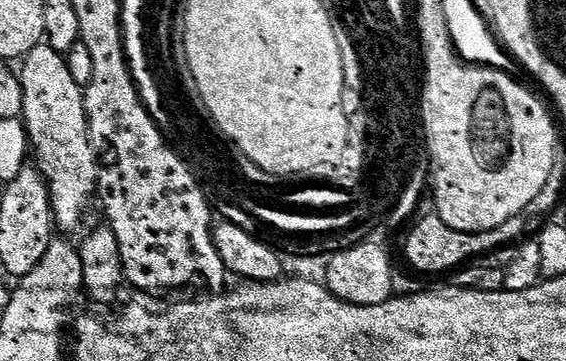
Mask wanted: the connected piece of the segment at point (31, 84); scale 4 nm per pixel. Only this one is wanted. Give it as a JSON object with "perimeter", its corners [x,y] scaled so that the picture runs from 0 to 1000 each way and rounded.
{"perimeter":[[[65,125],[55,147],[46,150],[37,172],[39,307],[37,332],[46,352],[46,374],[57,404],[57,424],[67,432],[65,465],[74,471],[81,515],[88,521],[88,560],[95,576],[95,620],[104,637],[131,634],[145,612],[159,554],[177,524],[177,438],[159,393],[159,332],[152,327],[152,274],[147,238],[138,238],[131,202],[115,155],[101,147],[90,125]]]}

